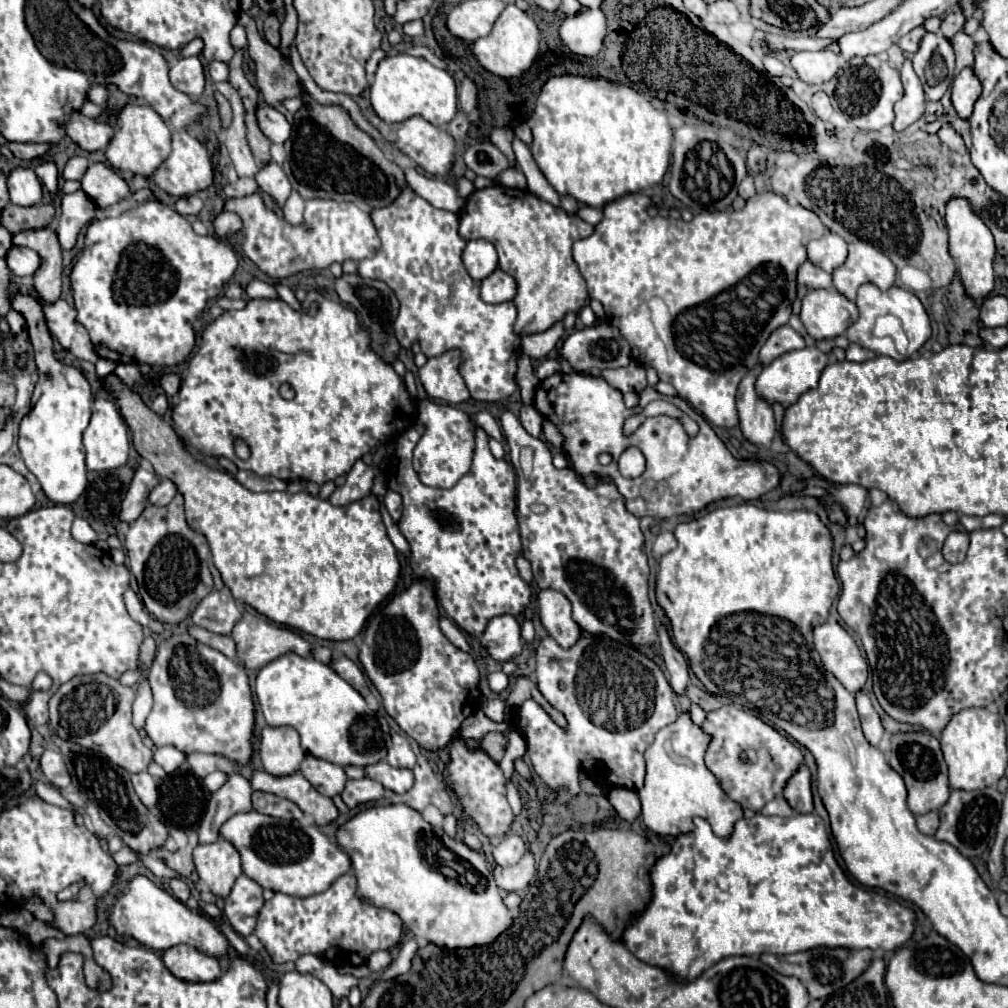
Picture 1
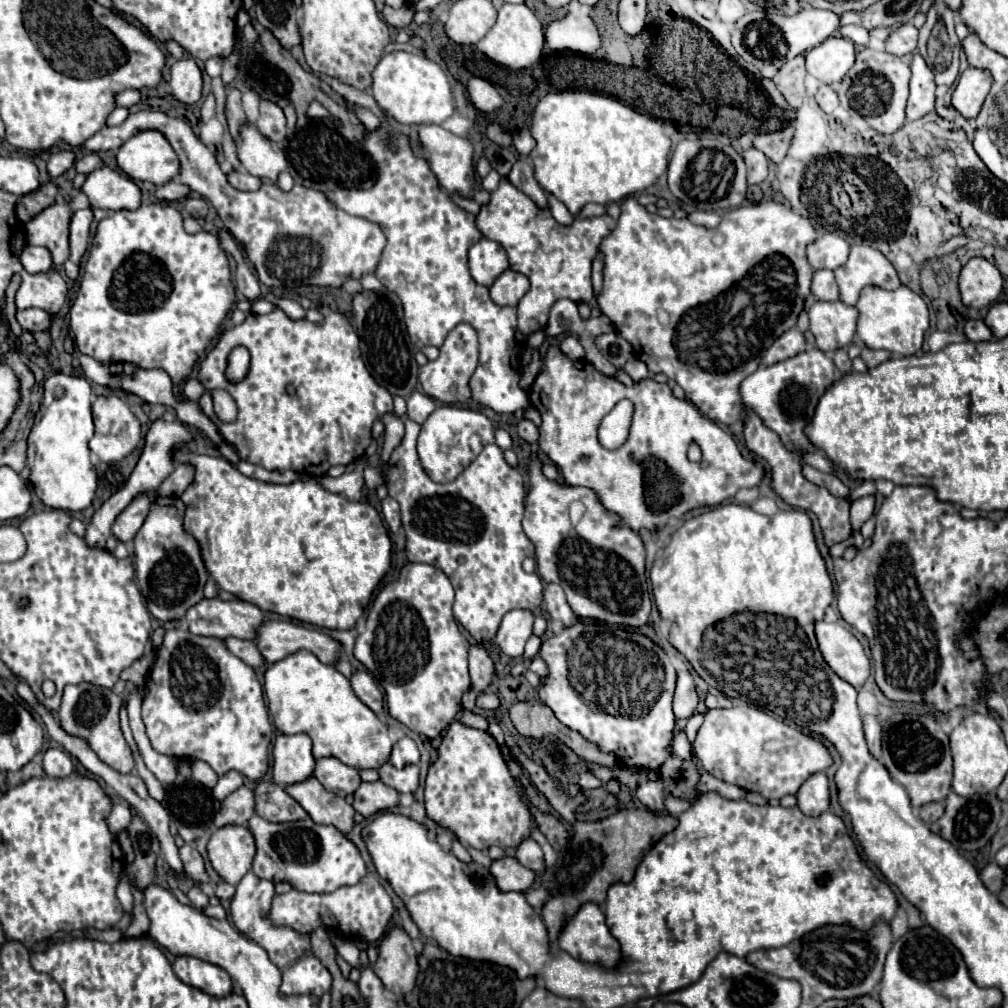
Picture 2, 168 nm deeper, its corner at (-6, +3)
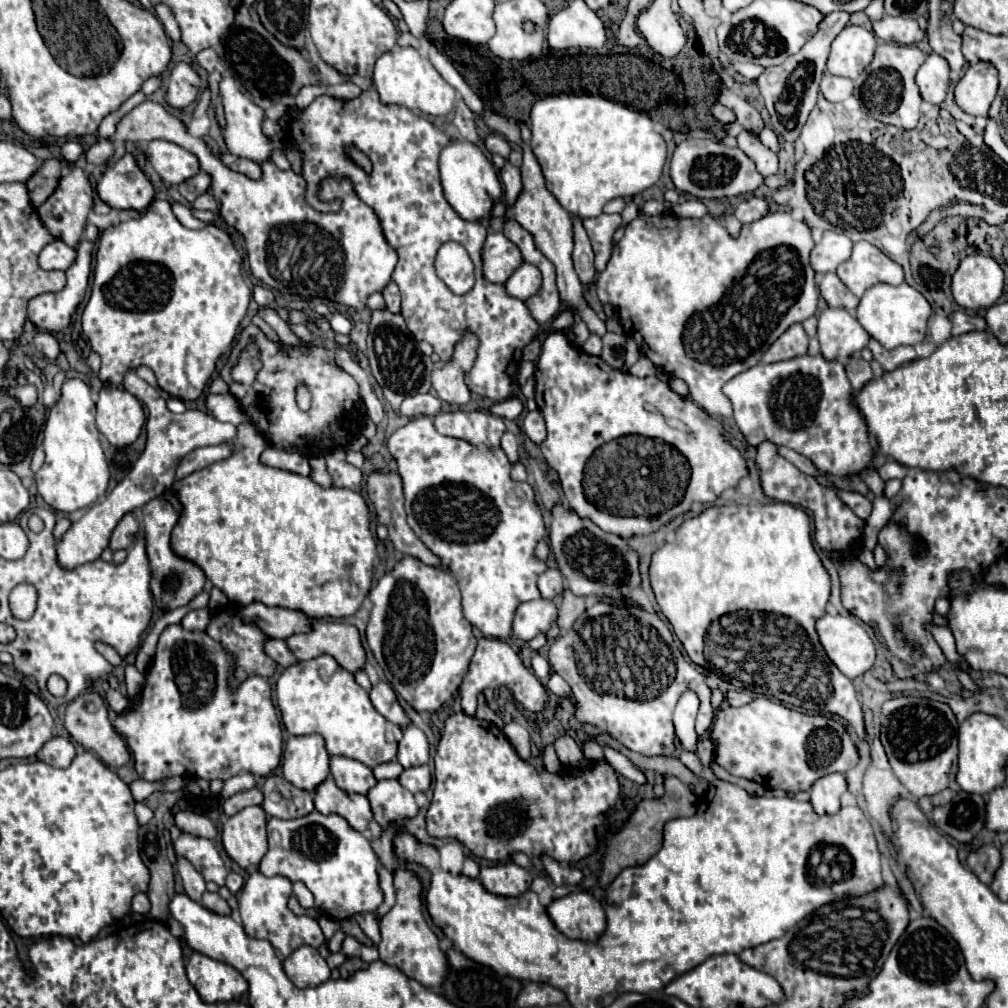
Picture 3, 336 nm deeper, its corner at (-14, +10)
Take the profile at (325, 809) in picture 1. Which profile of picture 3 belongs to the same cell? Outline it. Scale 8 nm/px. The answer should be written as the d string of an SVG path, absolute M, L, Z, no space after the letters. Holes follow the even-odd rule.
M328 777L314 793L314 805L320 813L328 815L328 813L338 813L340 817L344 817L352 829L356 831L366 831L368 823L372 821L372 809L370 803L364 795L356 795L356 793L346 793L342 791L332 777Z

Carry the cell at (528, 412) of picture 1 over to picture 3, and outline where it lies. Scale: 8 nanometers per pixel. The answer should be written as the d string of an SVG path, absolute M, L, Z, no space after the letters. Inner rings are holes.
M530 411L524 417L522 423L522 431L534 441L534 443L542 443L546 437L546 425L544 425L544 417L540 411Z

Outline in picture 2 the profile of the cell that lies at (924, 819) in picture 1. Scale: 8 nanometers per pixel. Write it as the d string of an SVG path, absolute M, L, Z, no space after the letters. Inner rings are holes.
M930 802L930 804L926 804L926 806L920 808L920 818L922 818L926 824L936 822L942 814L944 814L944 804L942 804L942 802Z

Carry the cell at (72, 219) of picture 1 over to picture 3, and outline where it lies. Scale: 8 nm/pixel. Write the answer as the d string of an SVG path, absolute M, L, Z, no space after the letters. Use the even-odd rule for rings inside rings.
M86 225L84 235L76 247L76 261L74 265L68 269L68 283L62 291L58 293L44 293L44 295L36 295L34 299L30 299L28 303L28 319L40 329L40 331L48 331L48 333L58 333L62 329L66 329L70 325L70 317L72 313L78 309L80 301L84 299L86 287L88 287L88 277L90 277L90 259L92 259L92 247L94 241L98 237L98 229L94 225Z

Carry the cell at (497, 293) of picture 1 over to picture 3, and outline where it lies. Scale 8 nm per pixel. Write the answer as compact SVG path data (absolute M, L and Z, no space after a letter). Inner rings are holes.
M522 263L522 267L518 267L514 271L514 275L506 281L506 291L508 295L526 301L528 297L536 295L538 289L542 285L542 275L538 271L538 267L530 265L530 263Z

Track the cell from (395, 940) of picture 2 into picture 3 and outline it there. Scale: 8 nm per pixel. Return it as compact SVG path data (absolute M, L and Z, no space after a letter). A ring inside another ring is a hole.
M394 869L394 889L396 889L396 905L380 919L380 935L382 935L382 941L378 945L380 959L388 965L398 967L408 977L420 981L424 987L440 987L444 983L444 977L448 977L448 959L438 945L438 937L428 927L422 915L420 877L408 869Z

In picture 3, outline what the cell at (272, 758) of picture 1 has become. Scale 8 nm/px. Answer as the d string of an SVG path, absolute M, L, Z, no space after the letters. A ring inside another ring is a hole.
M320 735L290 737L286 743L286 751L282 755L282 775L286 781L296 785L298 789L314 793L316 785L320 785L330 775L330 763L328 761L330 761L330 755L328 755L324 739Z

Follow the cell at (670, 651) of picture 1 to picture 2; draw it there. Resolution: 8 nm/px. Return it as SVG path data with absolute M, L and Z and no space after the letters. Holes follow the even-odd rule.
M680 670L674 692L674 714L676 718L690 718L696 712L696 706L698 706L698 694L694 680L688 670Z

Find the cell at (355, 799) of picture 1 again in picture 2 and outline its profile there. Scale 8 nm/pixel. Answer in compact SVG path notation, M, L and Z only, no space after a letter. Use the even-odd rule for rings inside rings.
M362 782L360 788L354 792L354 810L360 812L364 818L392 808L398 804L398 792L394 788L388 788L384 782Z

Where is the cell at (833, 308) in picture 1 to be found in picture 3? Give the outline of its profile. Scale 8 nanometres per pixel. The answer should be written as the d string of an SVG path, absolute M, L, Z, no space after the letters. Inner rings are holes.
M824 309L818 317L818 341L824 359L842 361L856 351L862 351L870 335L858 319L846 309Z

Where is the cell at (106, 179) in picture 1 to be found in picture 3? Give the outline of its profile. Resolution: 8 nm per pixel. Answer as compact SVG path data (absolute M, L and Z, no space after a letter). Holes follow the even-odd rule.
M132 153L108 167L96 187L100 199L112 209L144 211L154 199L154 187L136 165Z

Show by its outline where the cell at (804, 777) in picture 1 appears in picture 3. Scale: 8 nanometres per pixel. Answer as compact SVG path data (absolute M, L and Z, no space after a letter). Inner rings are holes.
M832 773L828 777L818 779L812 789L812 805L818 815L834 815L840 811L840 795L846 791L846 779L842 773Z

